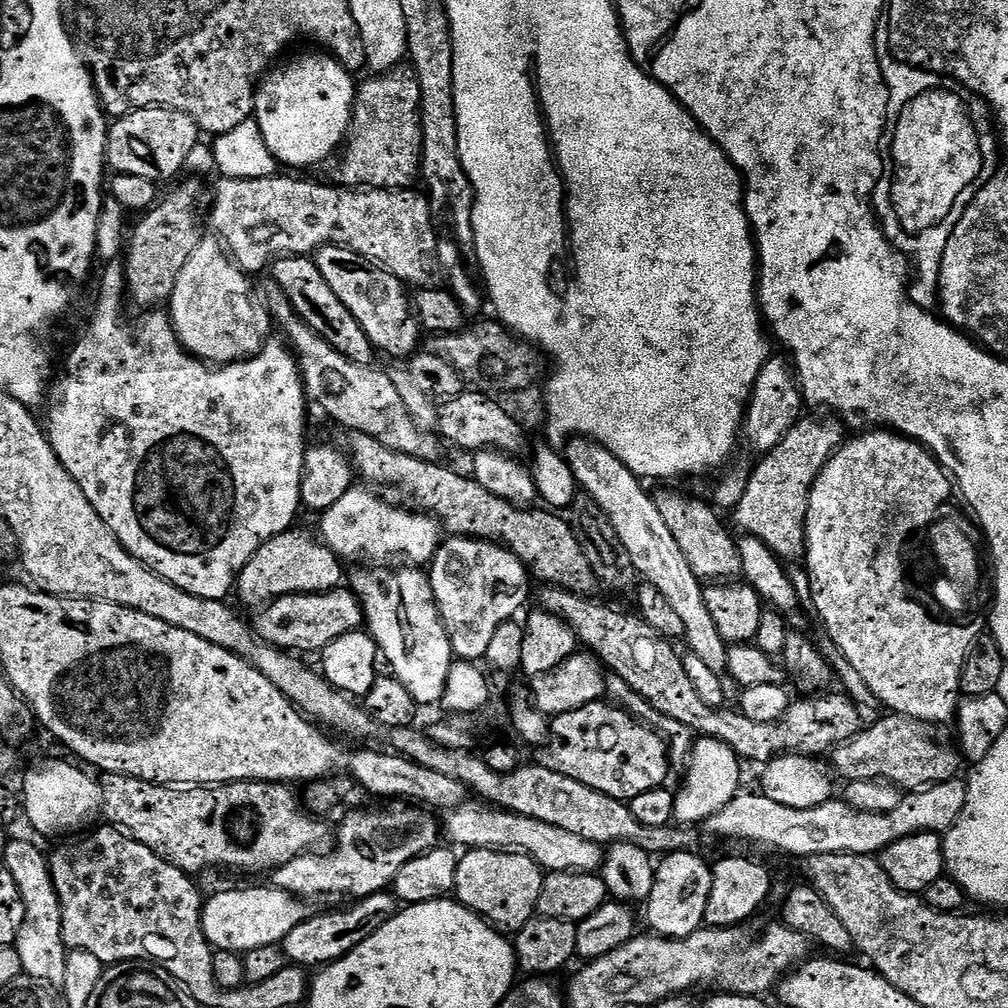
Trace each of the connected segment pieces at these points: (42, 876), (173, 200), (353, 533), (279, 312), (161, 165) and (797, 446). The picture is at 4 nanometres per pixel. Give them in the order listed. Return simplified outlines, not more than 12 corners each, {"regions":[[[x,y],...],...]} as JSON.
{"regions":[[[12,838],[23,975],[63,985],[68,952],[49,857]],[[183,180],[137,219],[127,299],[171,301],[202,239],[204,188]],[[353,486],[319,517],[341,561],[431,565],[440,521]],[[275,282],[266,303],[304,392],[344,430],[441,459],[383,367],[350,362]],[[135,108],[109,127],[106,164],[175,181],[200,139],[190,114]],[[802,418],[759,457],[734,515],[785,562],[804,556],[818,474],[846,439]]]}

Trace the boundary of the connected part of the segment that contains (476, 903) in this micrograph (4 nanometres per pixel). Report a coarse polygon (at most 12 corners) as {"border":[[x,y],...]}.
{"border":[[473,848],[455,899],[497,932],[536,915],[546,872],[524,852]]}

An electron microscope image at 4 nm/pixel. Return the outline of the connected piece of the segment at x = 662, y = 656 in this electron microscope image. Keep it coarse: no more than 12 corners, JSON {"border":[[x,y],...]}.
{"border":[[544,586],[539,607],[654,710],[764,766],[865,727],[833,692],[779,720],[710,707],[675,643],[639,615]]}

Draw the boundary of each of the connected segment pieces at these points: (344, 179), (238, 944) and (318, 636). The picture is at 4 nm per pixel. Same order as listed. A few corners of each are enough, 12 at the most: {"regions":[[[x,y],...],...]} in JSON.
{"regions":[[[418,74],[356,88],[336,168],[345,188],[420,180]],[[271,886],[216,892],[202,904],[217,952],[280,944],[310,914]],[[351,587],[299,592],[255,613],[275,648],[323,653],[365,627]]]}

